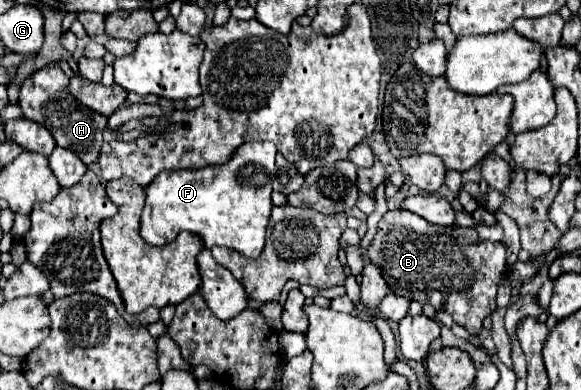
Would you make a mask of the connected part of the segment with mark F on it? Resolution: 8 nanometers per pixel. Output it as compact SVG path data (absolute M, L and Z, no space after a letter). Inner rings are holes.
M249 142L241 144L237 152L233 152L227 164L217 168L199 168L189 172L161 172L153 184L147 188L147 204L141 216L141 236L147 244L163 246L179 234L179 230L189 230L203 238L205 248L211 246L227 246L231 250L241 252L247 258L259 258L265 232L271 216L271 178L275 172L275 144L273 142Z

